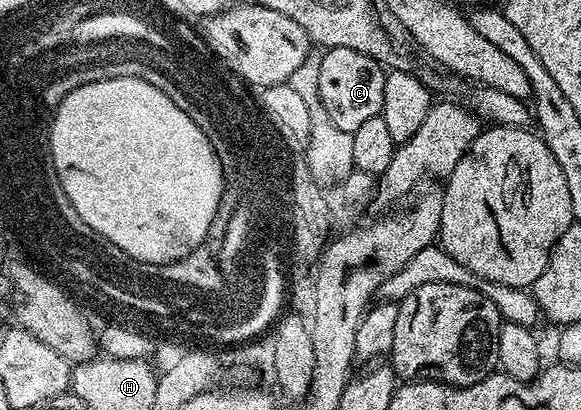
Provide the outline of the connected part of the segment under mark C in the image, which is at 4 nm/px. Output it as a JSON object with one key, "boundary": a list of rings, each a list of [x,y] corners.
{"boundary":[[[329,47],[319,56],[320,68],[318,69],[318,93],[322,109],[326,109],[326,117],[338,125],[338,129],[354,132],[370,117],[378,117],[382,109],[382,89],[384,88],[385,68],[376,59],[366,53],[358,53],[358,49],[342,49]]]}

